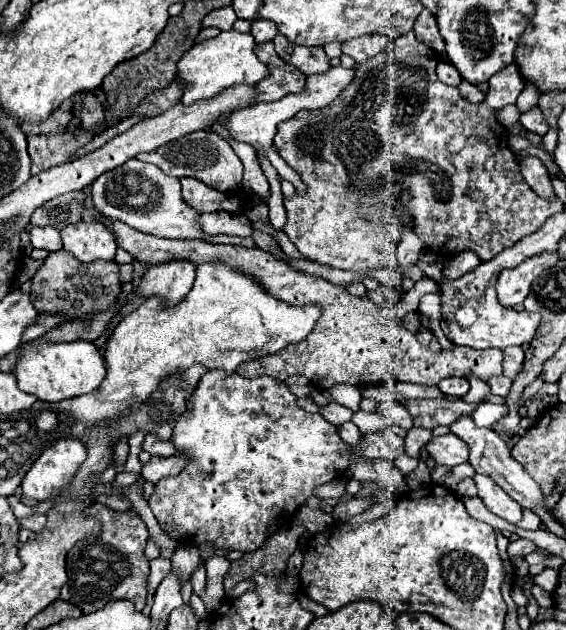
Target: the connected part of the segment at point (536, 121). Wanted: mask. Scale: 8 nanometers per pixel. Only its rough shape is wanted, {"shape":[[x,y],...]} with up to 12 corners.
{"shape":[[539,108],[523,114],[525,130],[545,136],[549,126]]}

